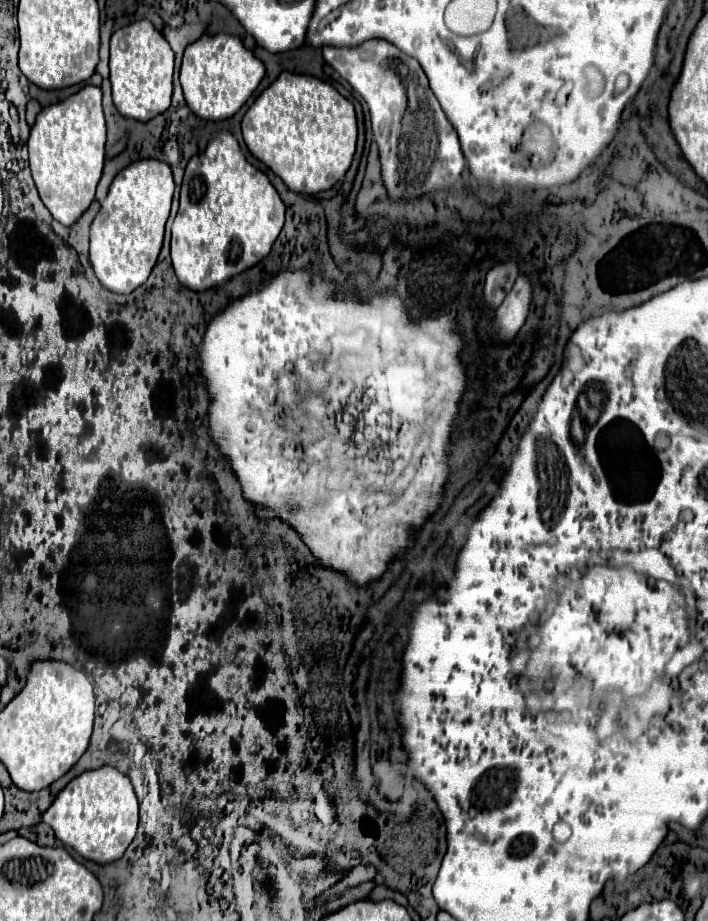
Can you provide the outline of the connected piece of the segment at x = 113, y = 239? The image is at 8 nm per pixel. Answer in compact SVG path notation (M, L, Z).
M156 159L136 161L114 177L90 227L90 263L102 287L112 293L132 293L148 279L162 247L172 195L172 171Z

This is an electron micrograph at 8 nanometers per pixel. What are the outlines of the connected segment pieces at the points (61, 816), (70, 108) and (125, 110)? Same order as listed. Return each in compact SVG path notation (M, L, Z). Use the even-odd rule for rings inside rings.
M104 765L72 779L42 815L42 821L54 829L56 837L66 847L72 847L82 857L96 863L112 863L124 855L136 835L138 801L128 775L120 773L116 767Z
M86 85L76 95L44 107L30 129L28 151L36 189L52 217L64 227L72 227L94 201L94 191L104 165L104 143L106 125L102 91L94 85Z
M136 21L114 31L110 39L110 83L120 115L150 121L170 107L174 51L150 21Z

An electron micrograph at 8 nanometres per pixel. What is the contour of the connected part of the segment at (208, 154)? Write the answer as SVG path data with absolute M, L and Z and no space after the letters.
M220 133L212 139L200 157L192 157L180 191L180 209L172 223L172 267L176 271L178 283L192 291L206 291L224 285L238 273L254 267L272 251L284 227L284 203L278 191L272 187L268 177L250 165L240 151L238 141L230 133Z

